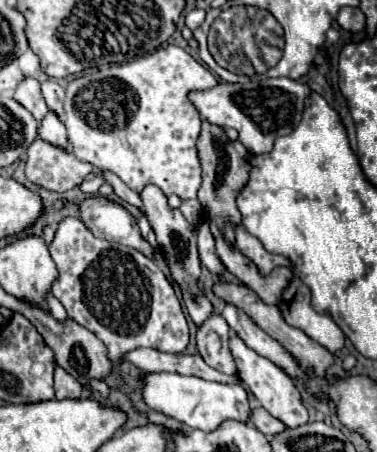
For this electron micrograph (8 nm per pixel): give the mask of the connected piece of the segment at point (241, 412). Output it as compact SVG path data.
M144 372L140 376L142 398L148 408L170 416L190 428L204 432L214 430L222 420L248 420L250 404L244 386L240 384L218 384L198 376L182 376L172 372Z

